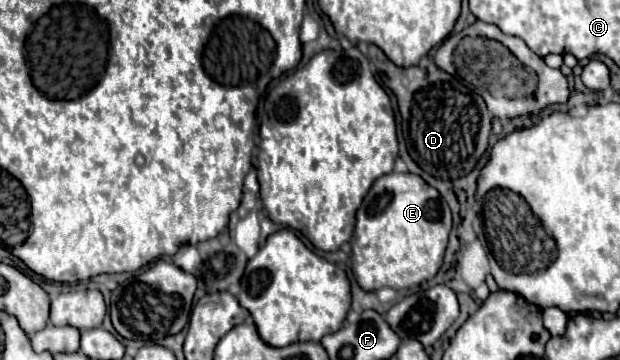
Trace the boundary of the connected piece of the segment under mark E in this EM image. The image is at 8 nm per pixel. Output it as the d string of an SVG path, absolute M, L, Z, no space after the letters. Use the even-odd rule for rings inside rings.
M390 172L380 176L356 212L352 236L352 272L360 288L376 292L382 286L402 290L436 276L442 266L452 214L440 192L416 174Z

